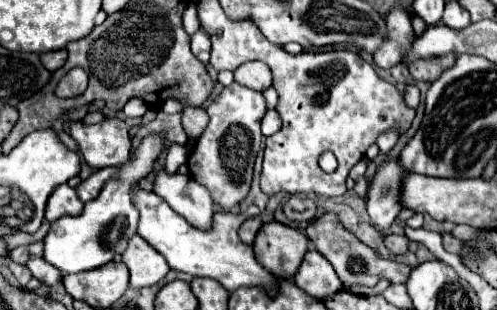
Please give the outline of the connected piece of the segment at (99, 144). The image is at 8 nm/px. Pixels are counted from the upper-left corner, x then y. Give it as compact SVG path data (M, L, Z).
M106 117L102 123L86 125L84 121L64 121L70 137L78 143L82 157L90 167L120 167L130 157L128 127L118 117Z

